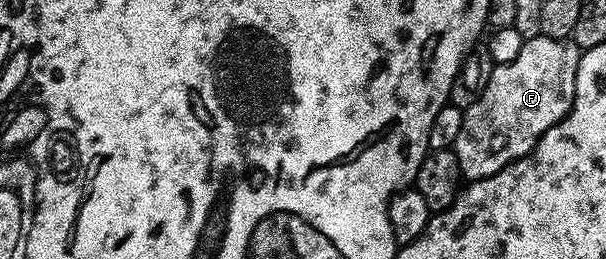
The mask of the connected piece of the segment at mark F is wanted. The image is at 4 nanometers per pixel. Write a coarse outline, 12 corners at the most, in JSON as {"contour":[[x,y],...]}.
{"contour":[[541,34],[494,66],[452,148],[463,180],[570,114],[579,47]]}

